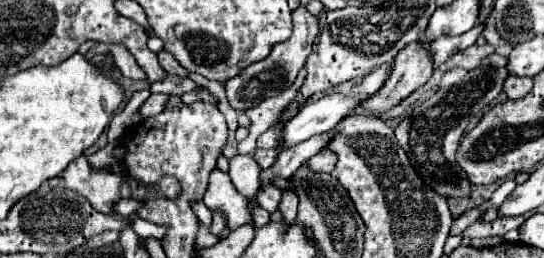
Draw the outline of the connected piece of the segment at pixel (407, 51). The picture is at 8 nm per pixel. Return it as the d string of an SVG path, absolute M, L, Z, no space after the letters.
M409 43L405 49L399 51L395 57L395 67L383 89L361 103L361 113L379 117L381 113L387 113L395 105L399 105L403 99L407 99L413 91L423 87L429 77L433 75L431 59L429 59L429 45L421 43Z

